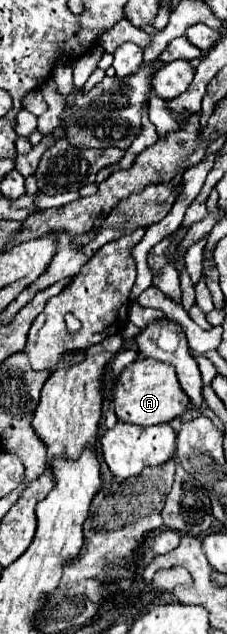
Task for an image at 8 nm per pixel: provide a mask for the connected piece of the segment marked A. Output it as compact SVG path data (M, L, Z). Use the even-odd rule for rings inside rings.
M138 358L122 370L118 386L112 394L112 404L118 420L136 426L154 426L182 416L182 412L188 408L188 396L180 388L172 366L152 358Z

